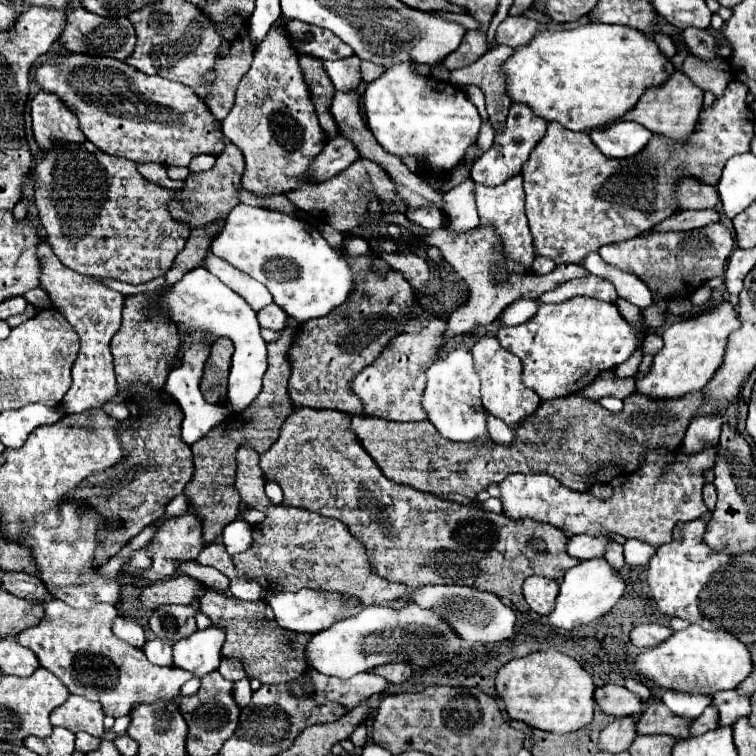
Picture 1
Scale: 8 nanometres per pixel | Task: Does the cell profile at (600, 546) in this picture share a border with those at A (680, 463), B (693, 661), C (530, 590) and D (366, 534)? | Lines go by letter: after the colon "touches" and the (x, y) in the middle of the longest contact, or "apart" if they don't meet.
A: touches (591, 534)
B: apart
C: apart
D: touches (569, 553)

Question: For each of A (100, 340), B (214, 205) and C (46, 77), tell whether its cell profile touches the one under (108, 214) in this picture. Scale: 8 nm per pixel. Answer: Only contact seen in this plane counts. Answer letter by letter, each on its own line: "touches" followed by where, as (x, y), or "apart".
A: touches (68, 266)
B: touches (173, 215)
C: touches (109, 153)

